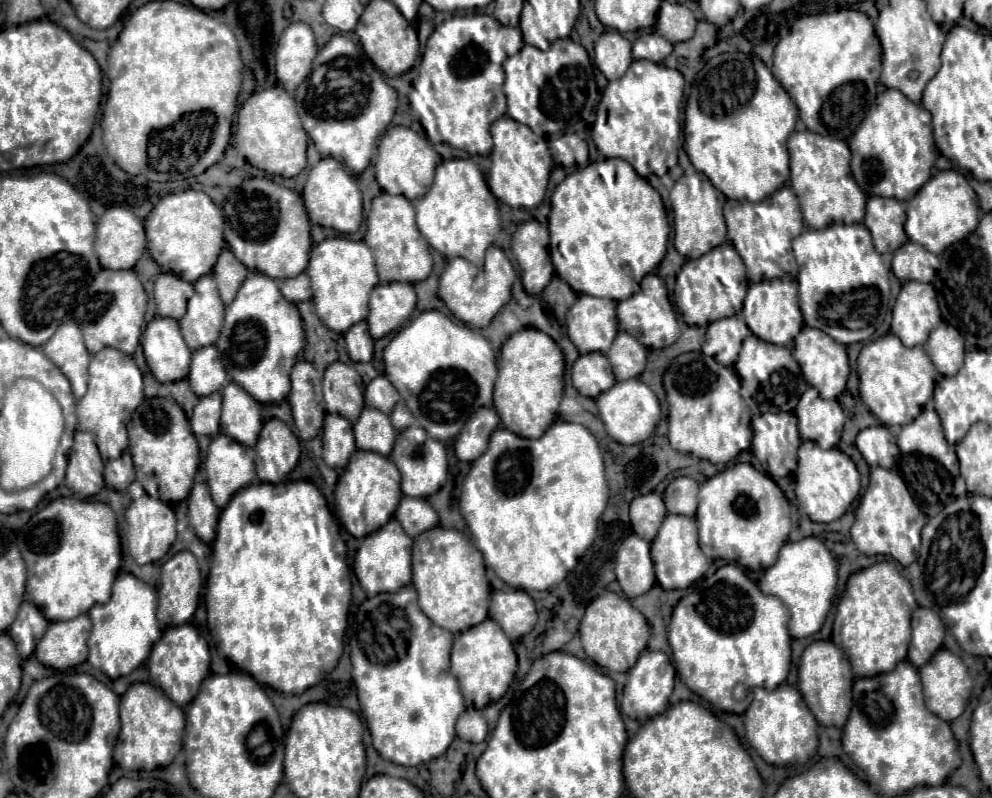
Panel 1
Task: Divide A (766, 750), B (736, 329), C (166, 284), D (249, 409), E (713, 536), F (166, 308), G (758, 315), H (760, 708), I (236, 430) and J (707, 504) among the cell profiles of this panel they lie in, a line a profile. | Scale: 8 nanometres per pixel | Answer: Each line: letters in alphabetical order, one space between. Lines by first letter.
A H
B
C F
D I
E J
G

